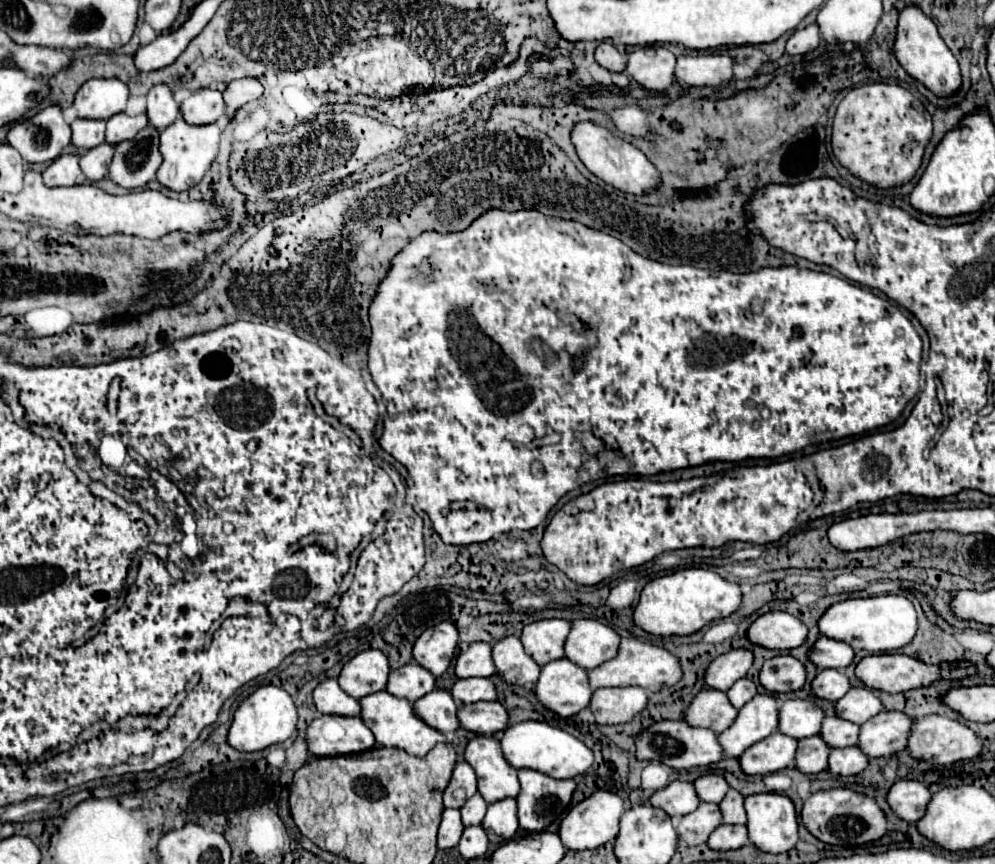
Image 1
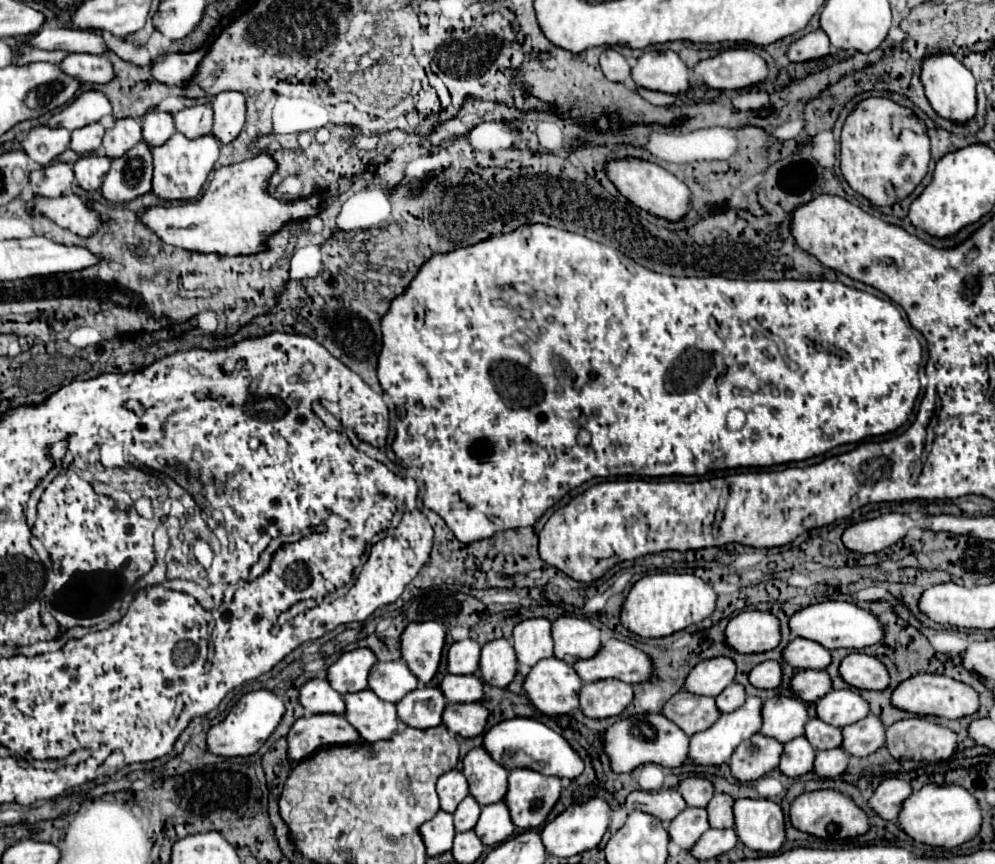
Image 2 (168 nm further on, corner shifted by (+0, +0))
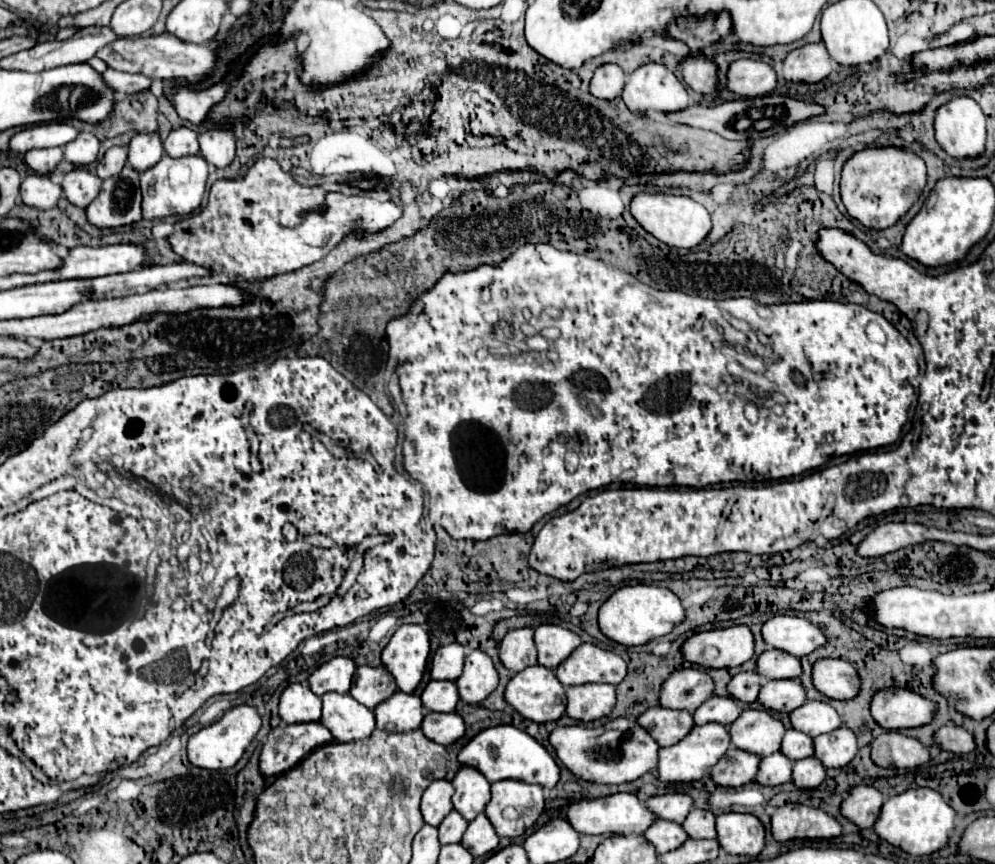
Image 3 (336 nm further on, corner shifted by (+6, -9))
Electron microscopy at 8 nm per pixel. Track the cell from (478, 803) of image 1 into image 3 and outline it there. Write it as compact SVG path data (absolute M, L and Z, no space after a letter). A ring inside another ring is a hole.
M451 810L439 824L439 842L441 844L461 842L465 830L467 830L467 822L463 820L463 816L457 810Z

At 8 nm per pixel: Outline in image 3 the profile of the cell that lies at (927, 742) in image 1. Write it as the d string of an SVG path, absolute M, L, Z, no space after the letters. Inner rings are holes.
M885 732L871 742L871 760L881 768L915 768L929 760L927 748L901 732Z

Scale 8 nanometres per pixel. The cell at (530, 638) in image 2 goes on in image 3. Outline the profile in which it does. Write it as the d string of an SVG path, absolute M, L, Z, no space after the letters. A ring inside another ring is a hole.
M517 628L505 634L499 644L499 660L505 668L521 672L527 666L537 664L537 650L531 628Z

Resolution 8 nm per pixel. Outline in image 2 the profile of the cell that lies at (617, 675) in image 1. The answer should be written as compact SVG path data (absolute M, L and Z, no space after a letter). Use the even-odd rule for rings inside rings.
M609 639L593 659L577 661L573 667L583 683L611 677L629 685L637 685L653 677L653 659L631 643L619 639Z

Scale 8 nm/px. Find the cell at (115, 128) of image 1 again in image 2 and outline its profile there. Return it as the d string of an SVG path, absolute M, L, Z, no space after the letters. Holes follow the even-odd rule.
M117 119L111 129L105 131L103 151L107 157L115 159L125 155L133 145L141 141L141 121L137 119Z

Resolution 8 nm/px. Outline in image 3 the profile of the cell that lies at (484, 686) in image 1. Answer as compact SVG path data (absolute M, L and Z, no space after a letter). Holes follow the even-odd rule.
M431 680L421 694L421 702L423 702L423 708L431 712L453 712L459 702L455 682Z

